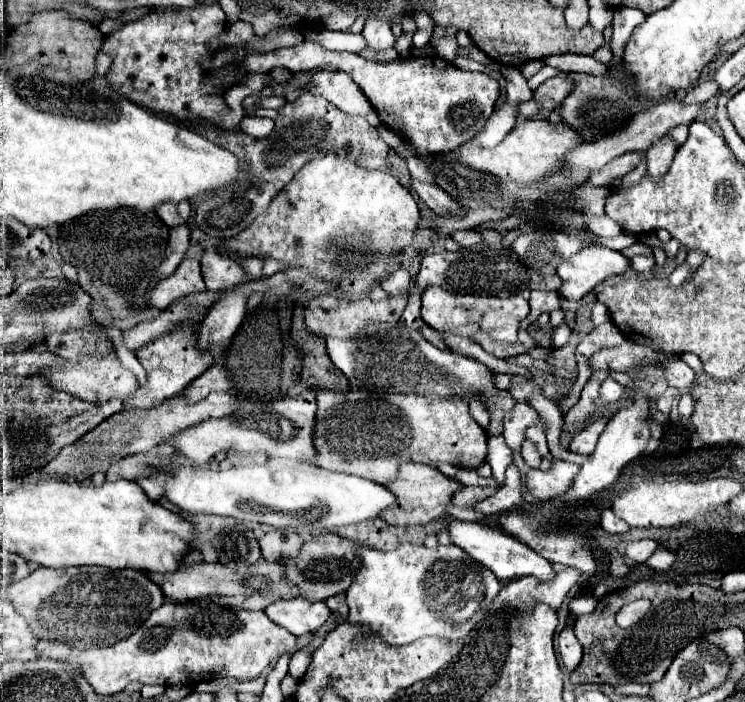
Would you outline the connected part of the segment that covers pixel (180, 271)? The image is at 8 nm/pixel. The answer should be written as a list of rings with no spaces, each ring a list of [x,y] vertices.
[[[184,258],[176,272],[164,280],[158,282],[158,286],[152,290],[150,304],[154,308],[168,308],[174,300],[194,294],[194,292],[204,292],[206,284],[202,280],[200,272],[200,262],[194,258]]]

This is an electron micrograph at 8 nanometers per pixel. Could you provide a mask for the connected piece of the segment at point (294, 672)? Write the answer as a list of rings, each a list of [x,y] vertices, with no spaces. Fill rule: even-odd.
[[[306,648],[298,650],[296,654],[292,654],[292,660],[290,660],[290,676],[294,676],[294,678],[300,680],[300,678],[306,674],[308,664],[310,664],[310,654],[308,654],[308,650],[306,650]]]

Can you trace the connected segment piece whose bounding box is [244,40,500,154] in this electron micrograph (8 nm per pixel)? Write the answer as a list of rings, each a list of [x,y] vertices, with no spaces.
[[[304,40],[302,44],[292,46],[292,48],[280,48],[268,54],[248,54],[244,60],[244,66],[248,72],[264,72],[264,74],[276,66],[288,68],[290,72],[308,72],[312,68],[328,68],[328,66],[342,70],[352,76],[352,80],[362,88],[366,98],[372,102],[376,114],[382,120],[382,126],[386,126],[398,136],[406,136],[406,140],[410,140],[420,152],[430,152],[430,154],[456,150],[460,144],[474,138],[484,128],[486,120],[490,118],[494,110],[494,102],[500,96],[500,86],[492,76],[482,74],[482,72],[464,72],[456,68],[452,62],[436,54],[416,56],[416,58],[398,58],[394,62],[370,62],[358,54],[332,52],[332,50],[322,48],[318,42]]]

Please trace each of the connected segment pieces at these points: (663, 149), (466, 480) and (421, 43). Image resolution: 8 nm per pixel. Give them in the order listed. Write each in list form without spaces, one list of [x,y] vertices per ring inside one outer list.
[[[666,136],[660,138],[658,142],[654,142],[646,152],[646,158],[648,158],[646,160],[646,174],[652,180],[660,180],[668,172],[676,150],[678,150],[678,146],[674,144],[674,140],[670,140]]]
[[[460,470],[456,474],[456,480],[462,482],[464,486],[498,486],[498,482],[494,478],[482,478],[482,476],[478,476],[476,470]]]
[[[418,29],[414,35],[412,40],[412,45],[414,48],[423,48],[428,44],[432,37],[433,29]]]

